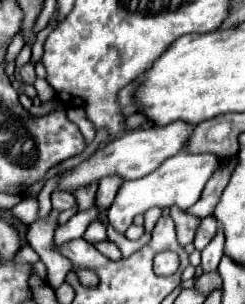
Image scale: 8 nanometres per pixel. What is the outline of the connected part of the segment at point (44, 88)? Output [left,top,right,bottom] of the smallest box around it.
[34,77,55,103]

